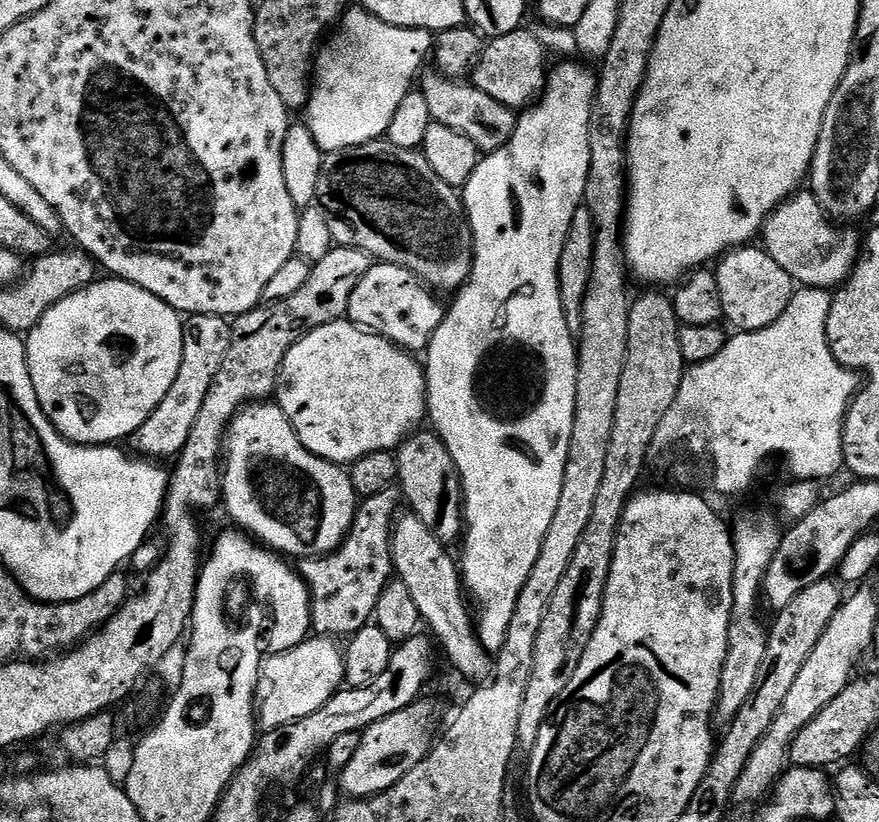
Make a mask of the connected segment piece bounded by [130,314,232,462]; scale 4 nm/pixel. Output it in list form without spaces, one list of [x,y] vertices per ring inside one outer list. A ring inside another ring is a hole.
[[[198,314],[184,320],[182,366],[178,366],[178,378],[174,378],[174,386],[170,386],[170,394],[162,398],[158,410],[142,422],[130,440],[141,457],[165,462],[179,456],[186,446],[186,438],[190,438],[190,430],[194,430],[194,421],[206,402],[206,394],[210,394],[210,386],[214,378],[218,378],[218,370],[222,370],[222,362],[226,362],[226,354],[230,354],[231,349],[232,326],[225,317]]]

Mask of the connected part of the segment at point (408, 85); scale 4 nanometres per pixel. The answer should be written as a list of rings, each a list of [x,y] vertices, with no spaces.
[[[362,6],[349,8],[338,27],[331,33],[330,39],[318,52],[318,63],[314,68],[314,87],[308,97],[306,109],[306,123],[310,134],[314,134],[314,142],[318,142],[318,146],[327,154],[357,148],[387,137],[390,122],[394,122],[394,114],[398,114],[398,106],[402,106],[402,98],[406,98],[413,91],[425,67],[424,59],[427,56],[429,59],[433,48],[434,36],[431,32],[421,28],[390,26]]]

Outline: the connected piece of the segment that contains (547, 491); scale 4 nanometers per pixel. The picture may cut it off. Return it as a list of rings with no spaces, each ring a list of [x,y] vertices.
[[[560,64],[557,68],[555,65],[549,71],[544,91],[531,107],[519,113],[510,142],[496,152],[487,153],[474,170],[470,182],[464,184],[462,189],[464,210],[468,213],[468,224],[472,227],[472,273],[463,288],[455,293],[456,301],[453,302],[452,308],[450,304],[445,311],[442,326],[438,326],[426,353],[430,424],[432,420],[431,427],[446,446],[446,450],[450,450],[450,458],[454,458],[454,466],[464,487],[462,534],[466,544],[464,557],[462,555],[459,557],[458,567],[467,595],[473,601],[476,599],[480,603],[480,620],[478,616],[480,641],[493,654],[499,653],[500,645],[508,635],[508,620],[514,618],[514,606],[518,602],[518,594],[522,594],[522,586],[526,586],[526,578],[530,578],[530,570],[534,570],[534,562],[538,562],[538,554],[542,550],[546,530],[550,530],[554,510],[558,510],[558,498],[562,498],[562,480],[566,474],[566,462],[570,454],[570,438],[574,434],[578,344],[566,322],[566,314],[562,310],[558,266],[562,258],[562,246],[566,246],[566,238],[570,234],[574,214],[584,203],[586,178],[590,174],[590,126],[592,108],[596,105],[597,81],[597,73],[593,69],[591,72],[590,69],[583,68],[580,64]]]

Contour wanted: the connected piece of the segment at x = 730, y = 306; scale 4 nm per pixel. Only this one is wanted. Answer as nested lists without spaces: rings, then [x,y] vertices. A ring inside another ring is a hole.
[[[741,246],[731,249],[720,257],[714,268],[718,292],[722,294],[724,320],[733,324],[733,329],[741,332],[762,330],[778,318],[790,306],[794,291],[794,281],[770,254],[760,246]]]

